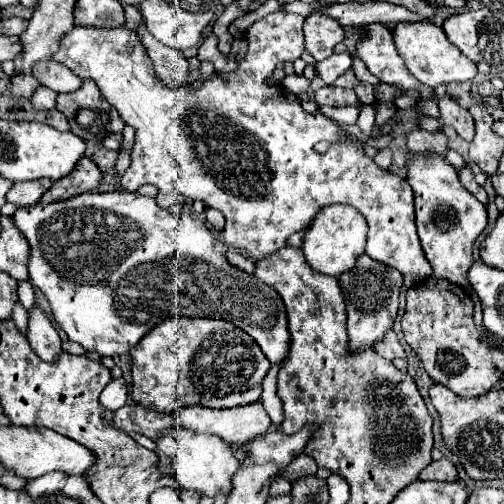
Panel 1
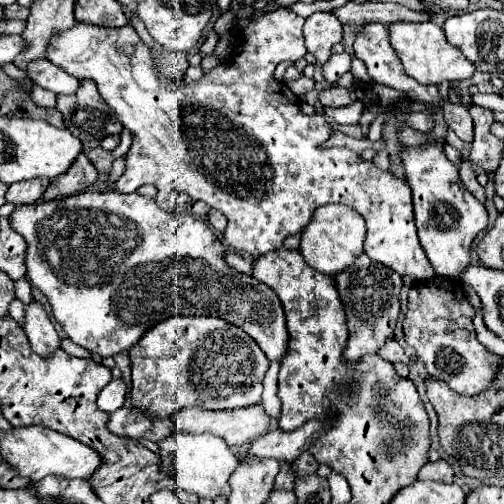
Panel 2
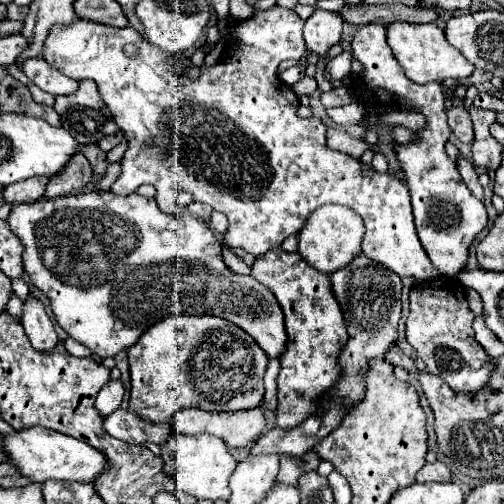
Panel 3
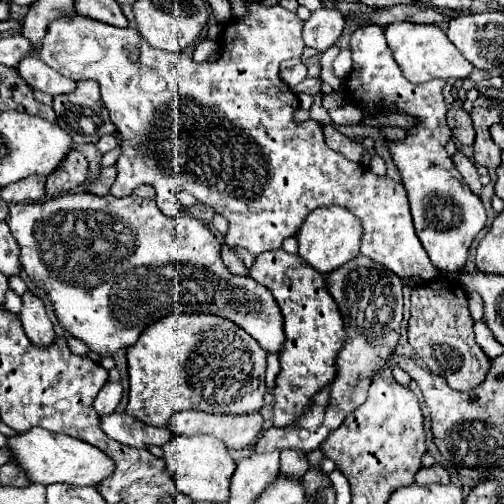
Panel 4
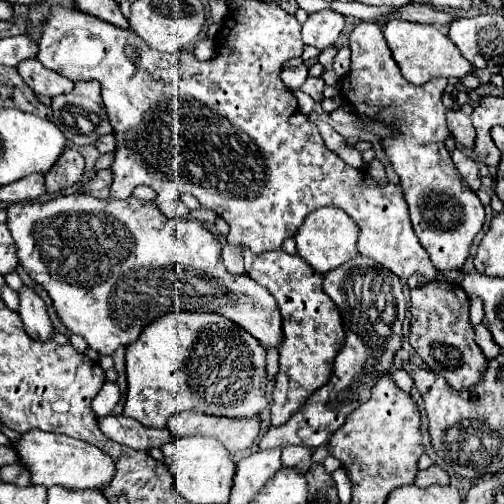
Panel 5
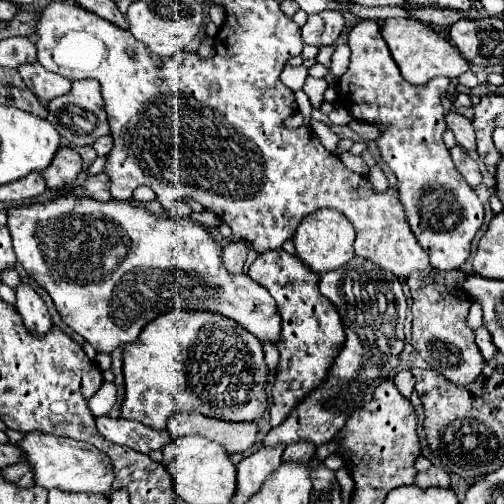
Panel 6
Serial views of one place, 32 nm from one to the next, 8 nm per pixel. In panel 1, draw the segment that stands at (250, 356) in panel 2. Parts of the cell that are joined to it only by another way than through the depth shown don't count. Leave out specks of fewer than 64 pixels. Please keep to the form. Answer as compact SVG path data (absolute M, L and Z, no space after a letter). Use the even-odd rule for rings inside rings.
M170 318L152 328L132 348L132 398L136 404L146 404L158 412L176 412L186 406L234 408L260 400L262 380L270 370L270 362L260 346L234 324L216 318Z

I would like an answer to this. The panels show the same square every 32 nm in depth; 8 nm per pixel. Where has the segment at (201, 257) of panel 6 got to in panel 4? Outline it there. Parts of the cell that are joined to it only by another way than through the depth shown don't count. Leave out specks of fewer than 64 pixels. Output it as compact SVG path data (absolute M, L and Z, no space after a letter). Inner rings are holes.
M78 192L78 194L64 194L64 196L50 198L50 200L30 202L30 204L12 204L6 222L8 222L14 238L20 244L20 262L22 262L22 268L26 270L26 274L30 276L30 280L48 294L60 326L66 332L70 332L70 336L82 340L92 352L96 352L100 356L114 356L120 348L132 346L138 340L138 336L142 334L144 328L148 328L150 324L154 324L156 320L160 320L164 316L178 314L178 312L186 312L186 314L216 314L216 316L222 316L222 318L228 318L236 326L244 328L254 340L258 340L258 344L266 352L278 354L282 350L282 344L286 340L286 336L284 336L284 322L282 322L282 312L280 312L274 296L268 292L268 288L264 288L262 284L258 284L250 276L236 276L236 274L228 272L228 268L224 266L224 262L220 258L222 244L218 242L218 238L212 234L212 230L204 222L200 222L200 220L196 220L192 216L170 218L170 216L166 216L166 214L162 214L158 210L158 206L156 206L154 200L140 198L136 194L130 194L126 198L116 198L112 194L96 196L96 194L90 194L90 192Z

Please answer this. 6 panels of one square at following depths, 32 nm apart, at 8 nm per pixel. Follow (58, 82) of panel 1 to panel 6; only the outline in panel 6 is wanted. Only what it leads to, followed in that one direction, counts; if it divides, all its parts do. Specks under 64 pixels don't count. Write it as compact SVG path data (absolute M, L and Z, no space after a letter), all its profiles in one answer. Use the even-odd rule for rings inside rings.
M34 62L34 64L22 64L18 68L24 84L40 98L40 100L52 100L54 96L62 96L66 92L70 92L72 82L60 74L54 74L50 70L46 70L42 64Z

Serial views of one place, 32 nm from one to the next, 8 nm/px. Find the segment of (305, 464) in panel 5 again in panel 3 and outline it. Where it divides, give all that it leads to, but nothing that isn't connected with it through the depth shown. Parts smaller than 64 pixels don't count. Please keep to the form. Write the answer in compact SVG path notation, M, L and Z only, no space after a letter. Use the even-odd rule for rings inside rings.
M280 456L280 472L278 482L280 484L296 484L302 474L302 462L296 456Z

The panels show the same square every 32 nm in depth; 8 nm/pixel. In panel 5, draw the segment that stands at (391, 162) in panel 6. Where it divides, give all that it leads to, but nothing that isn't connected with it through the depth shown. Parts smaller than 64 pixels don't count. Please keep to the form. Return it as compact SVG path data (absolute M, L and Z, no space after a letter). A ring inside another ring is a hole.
M360 22L350 34L350 50L352 68L342 78L342 98L358 112L358 116L400 122L392 128L400 130L402 134L384 138L382 146L402 180L414 232L424 250L430 254L436 270L460 270L470 254L474 236L484 226L486 214L480 198L462 180L448 150L444 148L444 142L450 136L444 116L446 108L442 104L442 92L448 80L434 78L422 86L414 86L404 80L398 64L392 60L392 52L378 22Z

